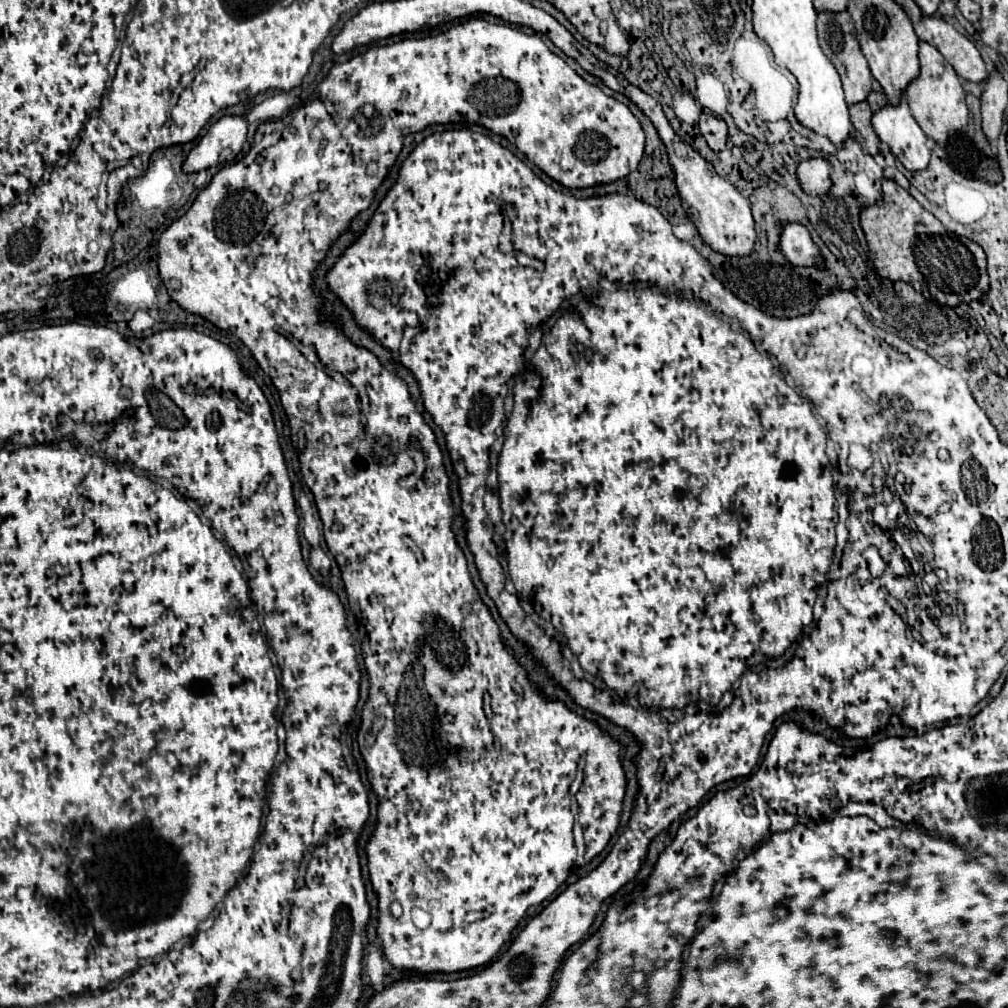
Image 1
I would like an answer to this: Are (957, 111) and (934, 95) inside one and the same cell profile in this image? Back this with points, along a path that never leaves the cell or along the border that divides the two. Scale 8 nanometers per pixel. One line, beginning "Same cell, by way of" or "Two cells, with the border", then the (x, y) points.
Same cell, by way of (946, 104)

